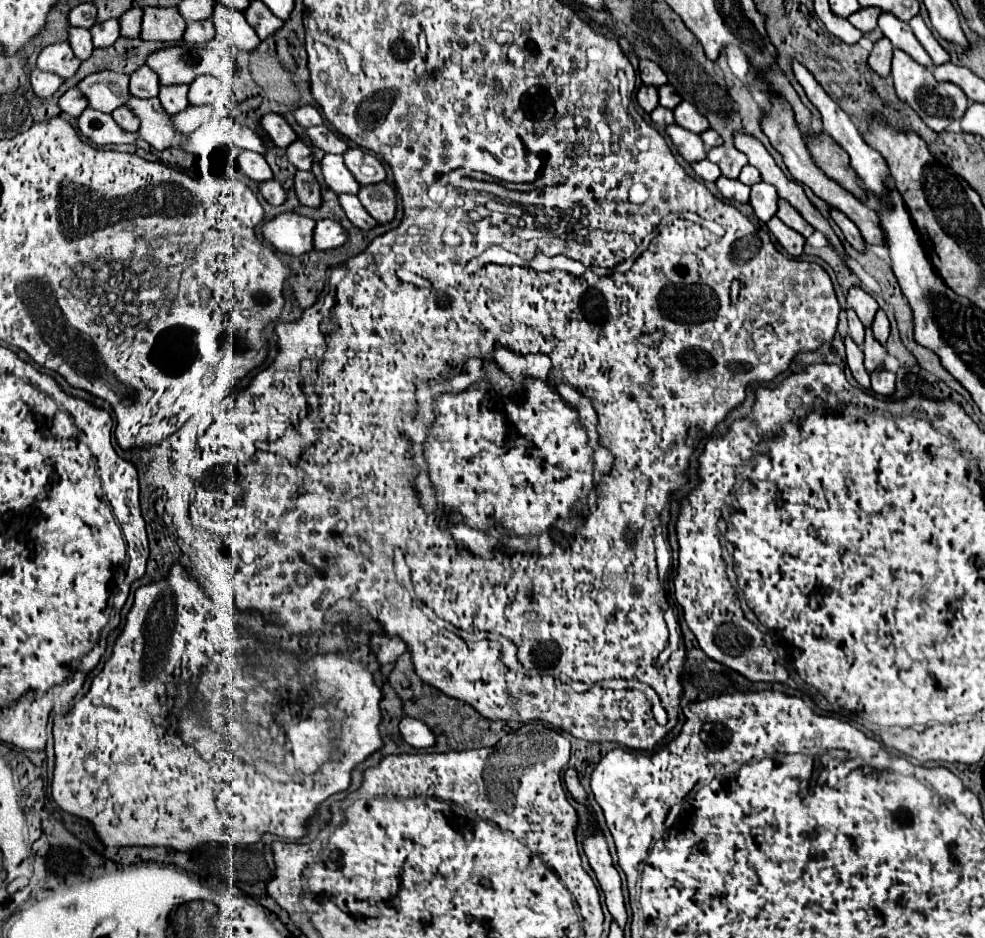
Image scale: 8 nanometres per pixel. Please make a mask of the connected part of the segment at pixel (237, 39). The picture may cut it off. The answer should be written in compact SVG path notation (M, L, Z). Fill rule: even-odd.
M216 3L212 23L216 27L216 33L222 37L228 37L236 49L252 51L256 49L256 45L260 45L260 37L248 25L244 13L238 9Z

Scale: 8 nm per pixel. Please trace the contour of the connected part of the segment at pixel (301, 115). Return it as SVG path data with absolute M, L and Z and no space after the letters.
M304 105L304 107L298 107L296 111L294 111L294 117L296 117L296 121L302 125L302 127L314 127L314 125L322 125L324 123L324 119L322 119L322 115L312 107L312 105Z

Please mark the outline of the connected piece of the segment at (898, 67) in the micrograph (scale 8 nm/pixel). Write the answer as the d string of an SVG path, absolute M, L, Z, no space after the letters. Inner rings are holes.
M894 49L894 59L892 59L892 79L894 79L894 87L896 87L896 93L898 97L908 103L922 119L924 123L940 133L940 131L946 131L948 125L954 121L954 119L962 119L962 115L966 113L966 107L968 107L968 101L966 101L966 95L960 87L956 87L954 83L938 83L934 77L932 77L932 71L922 67L920 63L912 61L912 57L908 57L904 51L900 49Z

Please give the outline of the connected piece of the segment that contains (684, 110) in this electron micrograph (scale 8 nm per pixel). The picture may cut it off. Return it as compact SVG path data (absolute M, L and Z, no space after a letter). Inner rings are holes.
M682 101L676 109L674 109L674 117L676 117L676 123L682 125L684 129L692 131L692 133L704 133L710 129L708 125L708 119L704 119L696 107L688 101Z

